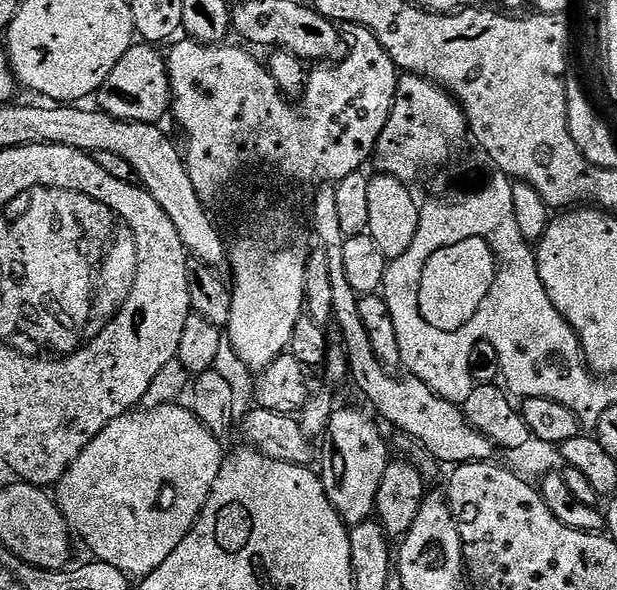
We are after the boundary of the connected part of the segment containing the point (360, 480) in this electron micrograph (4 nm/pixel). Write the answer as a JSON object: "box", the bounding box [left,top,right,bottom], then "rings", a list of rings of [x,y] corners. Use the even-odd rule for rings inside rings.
{"box":[319,408,391,526],"rings":[[[337,408],[328,420],[329,449],[321,460],[319,475],[331,506],[335,506],[347,526],[361,524],[374,515],[379,482],[391,459],[389,448],[377,429],[378,421],[374,420],[353,408]]]}

